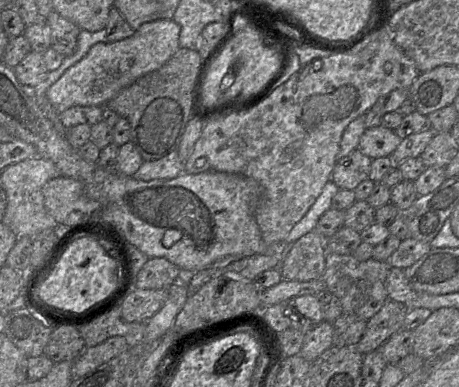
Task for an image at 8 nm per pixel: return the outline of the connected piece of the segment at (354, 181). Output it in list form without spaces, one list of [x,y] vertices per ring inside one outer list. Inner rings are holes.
[[[359,149],[340,158],[332,172],[331,180],[340,188],[354,190],[369,178],[372,160]]]

